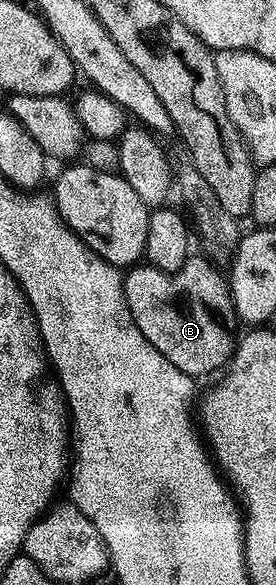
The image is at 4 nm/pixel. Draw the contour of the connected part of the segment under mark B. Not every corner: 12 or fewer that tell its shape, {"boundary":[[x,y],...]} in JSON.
{"boundary":[[198,255],[179,271],[138,263],[131,319],[194,379],[239,340],[229,282]]}

